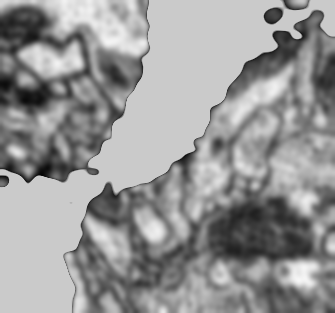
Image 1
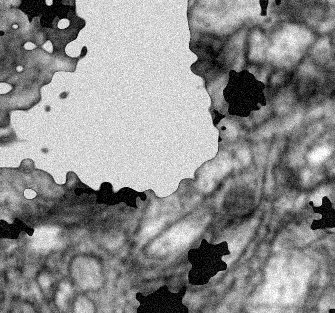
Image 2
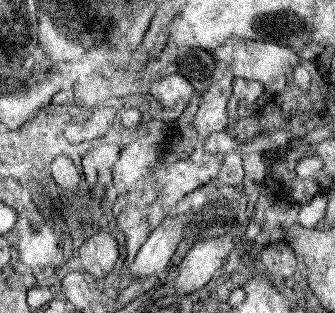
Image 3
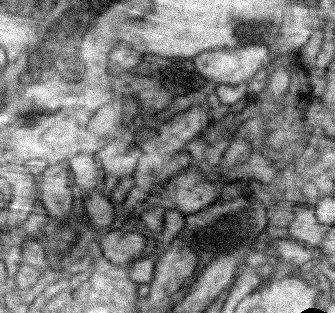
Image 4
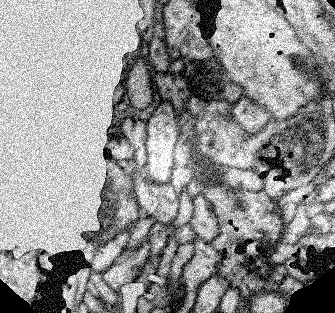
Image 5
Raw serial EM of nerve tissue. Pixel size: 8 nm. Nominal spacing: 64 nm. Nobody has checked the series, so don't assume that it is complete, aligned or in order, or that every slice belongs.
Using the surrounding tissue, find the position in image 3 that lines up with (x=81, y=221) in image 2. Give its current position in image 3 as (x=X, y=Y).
(x=74, y=232)

